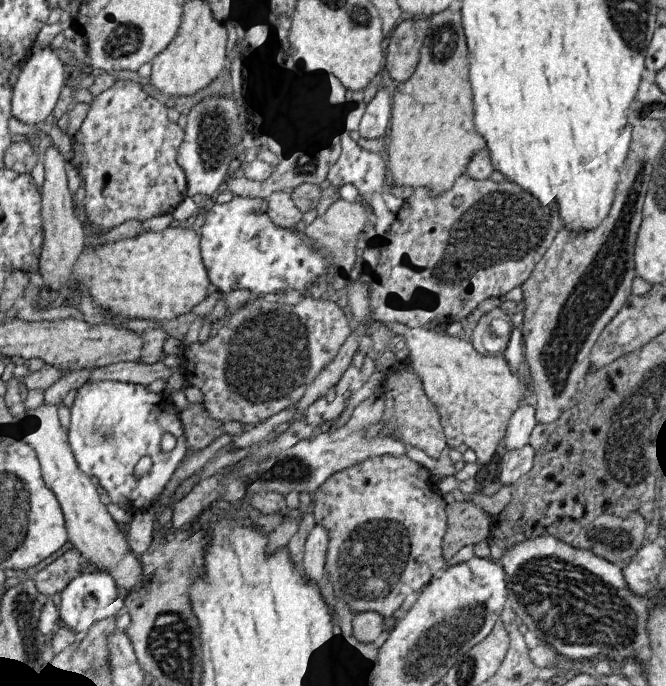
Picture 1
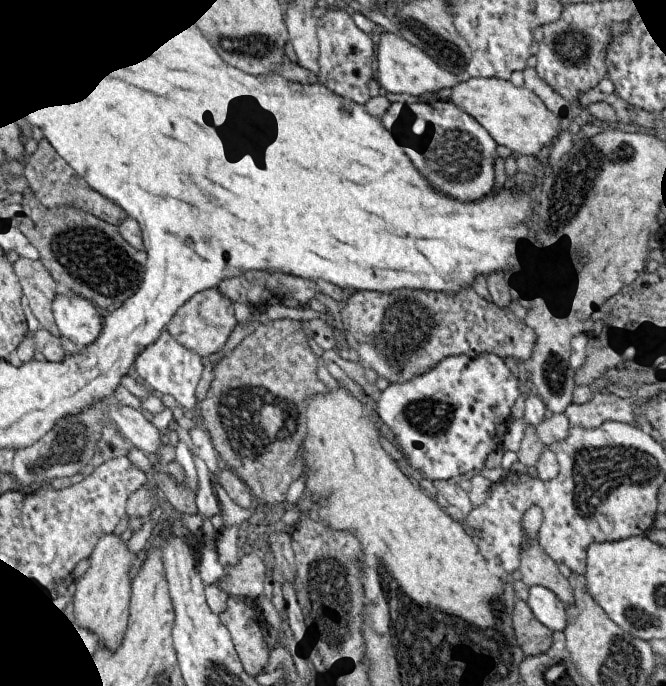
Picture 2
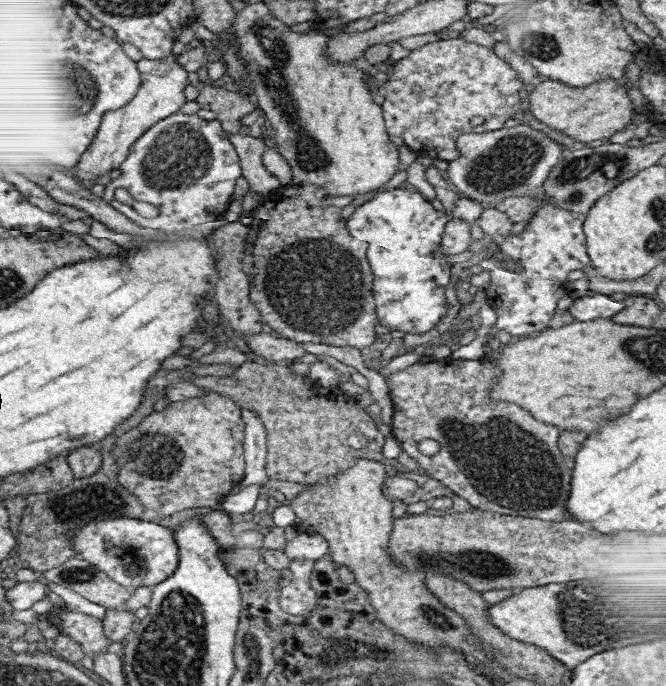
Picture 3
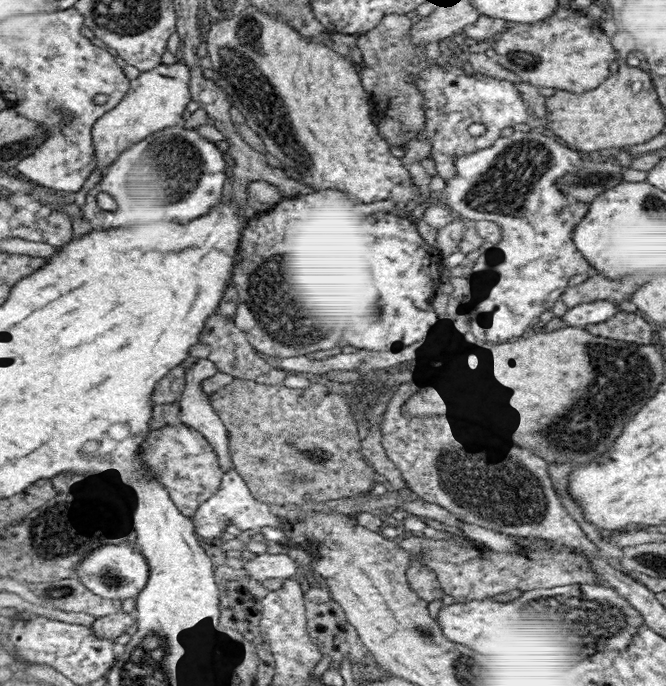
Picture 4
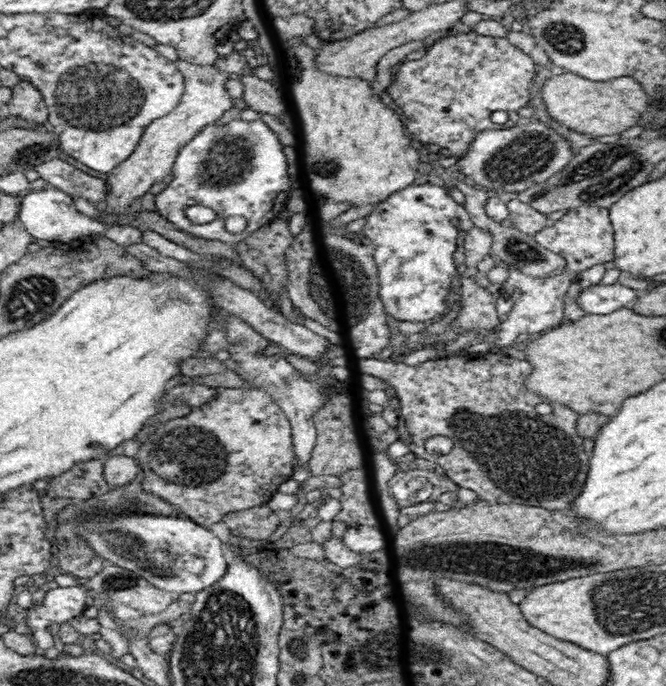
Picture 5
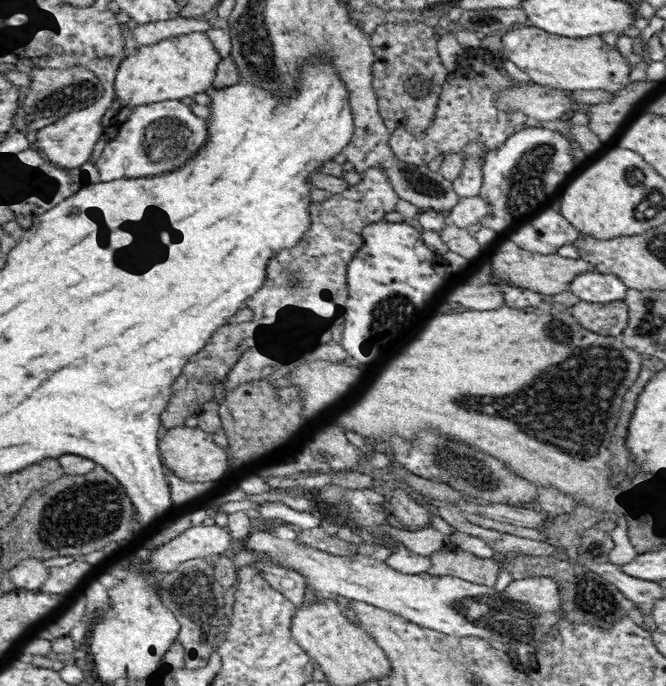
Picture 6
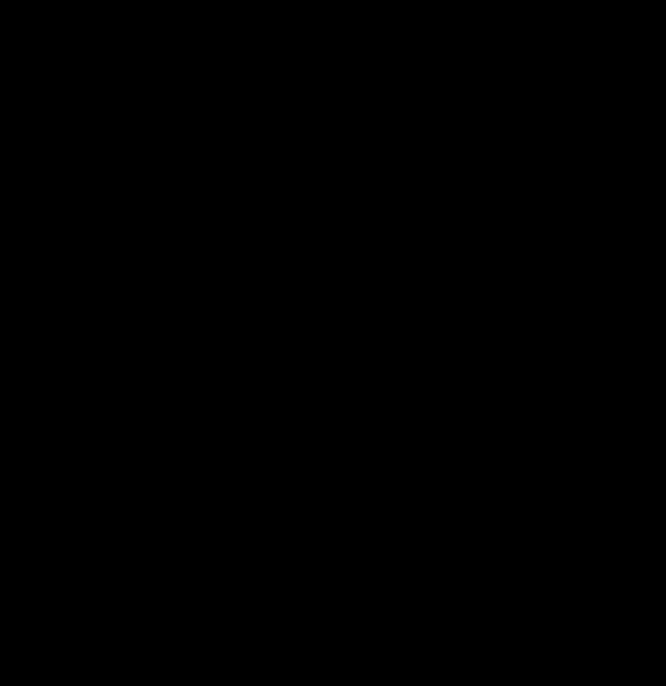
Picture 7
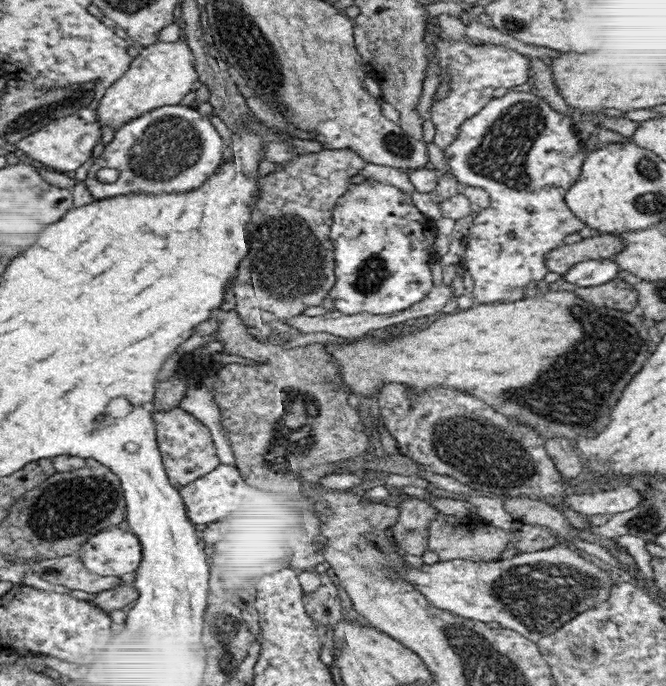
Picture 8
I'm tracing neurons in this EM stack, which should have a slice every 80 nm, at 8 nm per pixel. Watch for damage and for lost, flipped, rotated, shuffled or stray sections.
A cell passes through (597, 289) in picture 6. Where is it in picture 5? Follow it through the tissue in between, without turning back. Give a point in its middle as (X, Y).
(596, 299)

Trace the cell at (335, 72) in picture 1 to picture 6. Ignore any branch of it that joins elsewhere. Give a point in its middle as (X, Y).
(609, 191)

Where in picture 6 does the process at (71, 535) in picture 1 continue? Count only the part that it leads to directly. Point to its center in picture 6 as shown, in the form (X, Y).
(182, 67)

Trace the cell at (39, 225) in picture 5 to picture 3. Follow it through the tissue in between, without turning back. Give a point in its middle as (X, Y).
(3, 199)

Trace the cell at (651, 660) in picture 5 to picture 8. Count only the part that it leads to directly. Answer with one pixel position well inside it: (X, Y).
(620, 666)

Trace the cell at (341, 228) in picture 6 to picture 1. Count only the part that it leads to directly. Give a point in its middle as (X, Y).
(263, 360)

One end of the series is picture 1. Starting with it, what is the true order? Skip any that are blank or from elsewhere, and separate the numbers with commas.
1, 5, 3, 4, 8, 2, 6

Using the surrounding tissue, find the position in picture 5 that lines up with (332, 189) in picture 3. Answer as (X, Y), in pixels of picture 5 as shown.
(350, 192)

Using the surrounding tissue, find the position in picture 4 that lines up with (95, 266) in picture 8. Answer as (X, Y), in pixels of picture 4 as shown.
(98, 287)

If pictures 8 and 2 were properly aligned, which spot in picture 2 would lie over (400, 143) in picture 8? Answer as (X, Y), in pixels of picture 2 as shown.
(557, 371)

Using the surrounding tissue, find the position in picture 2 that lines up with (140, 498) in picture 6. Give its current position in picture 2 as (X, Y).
(143, 303)

